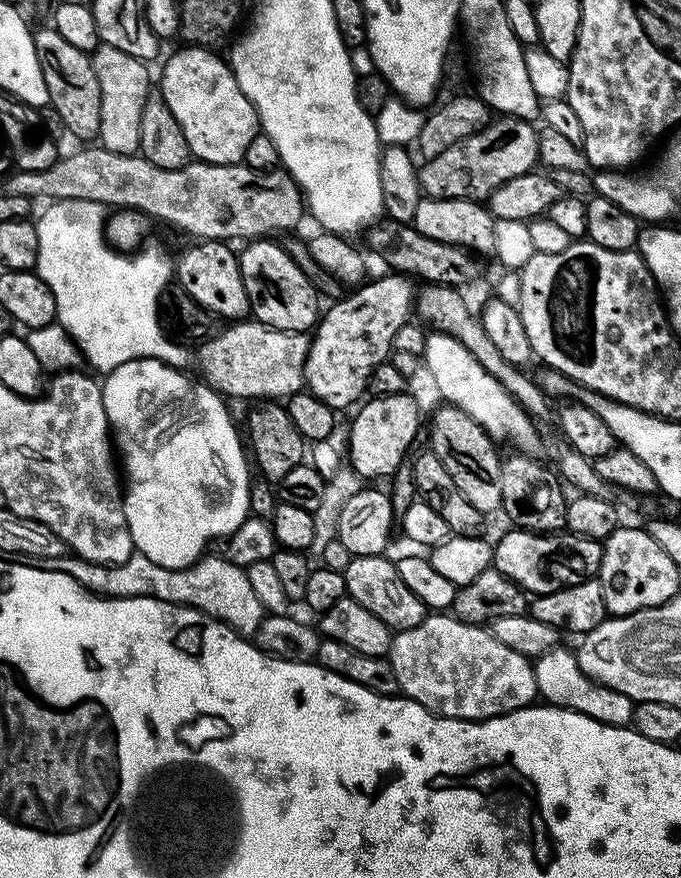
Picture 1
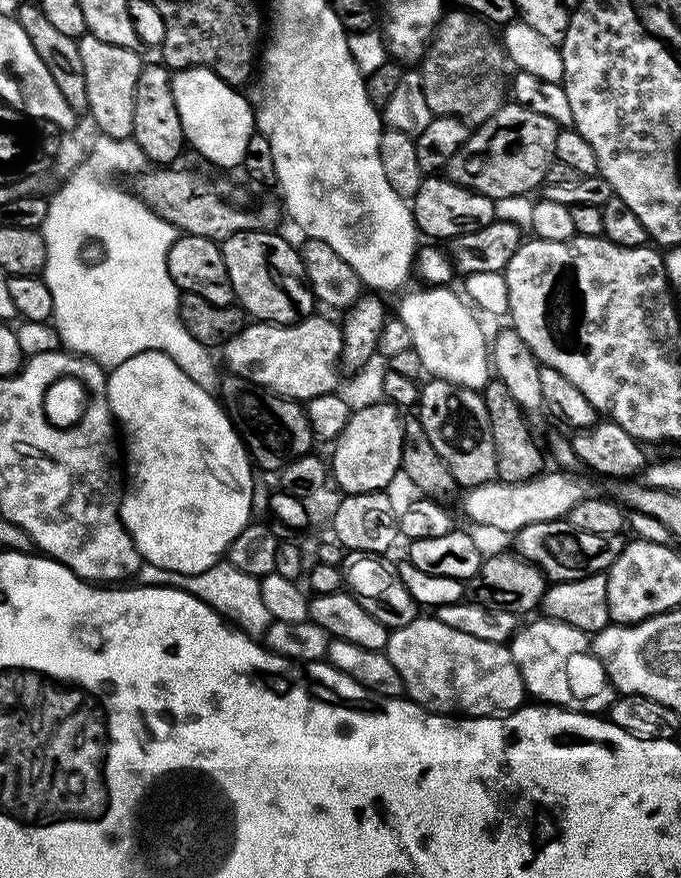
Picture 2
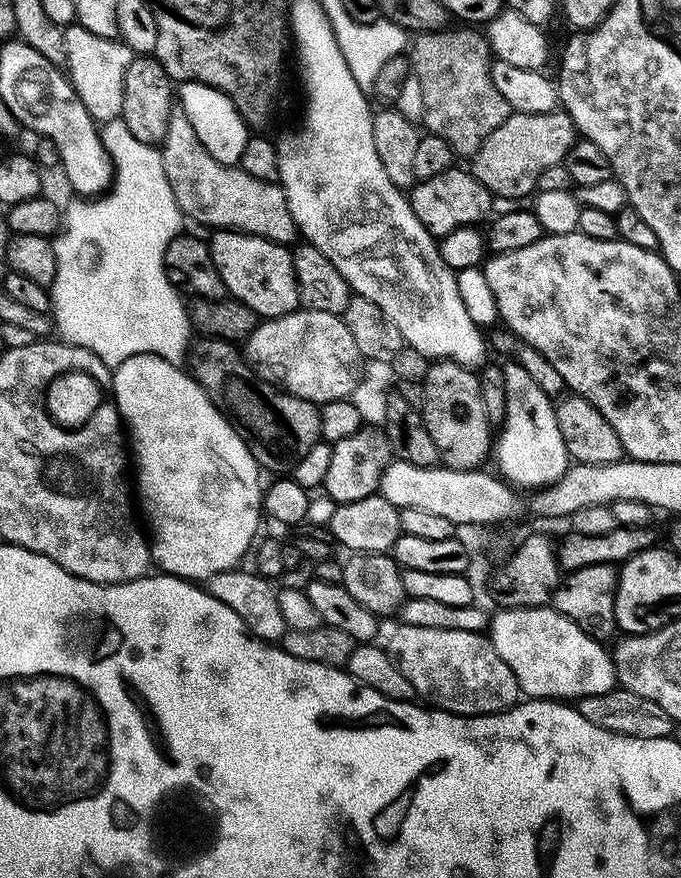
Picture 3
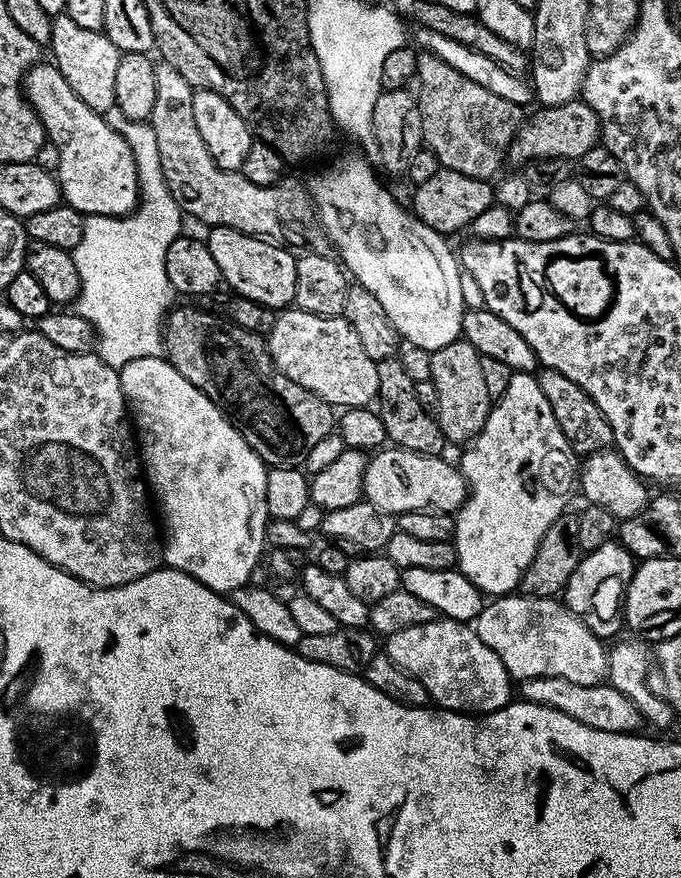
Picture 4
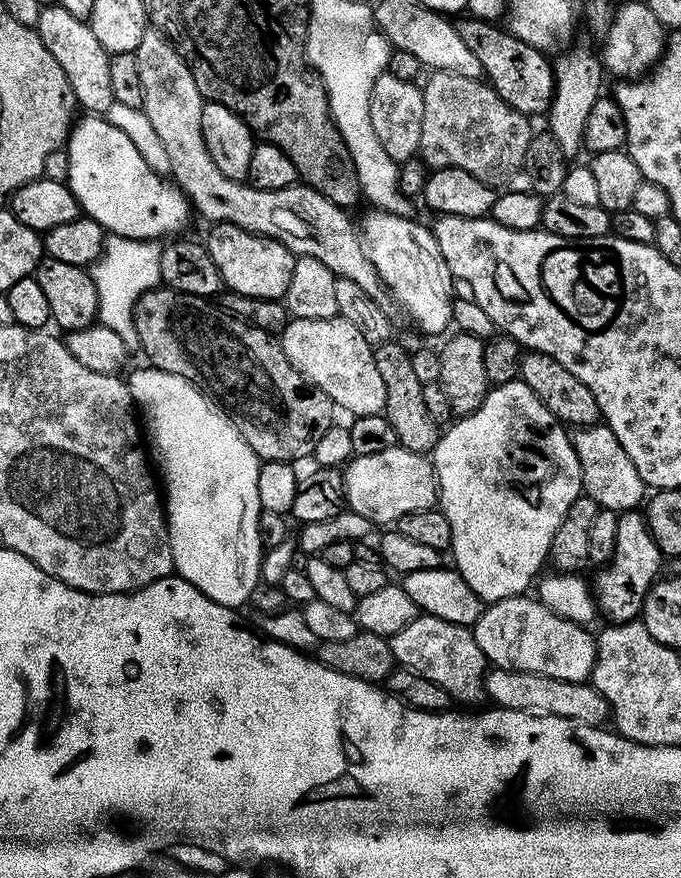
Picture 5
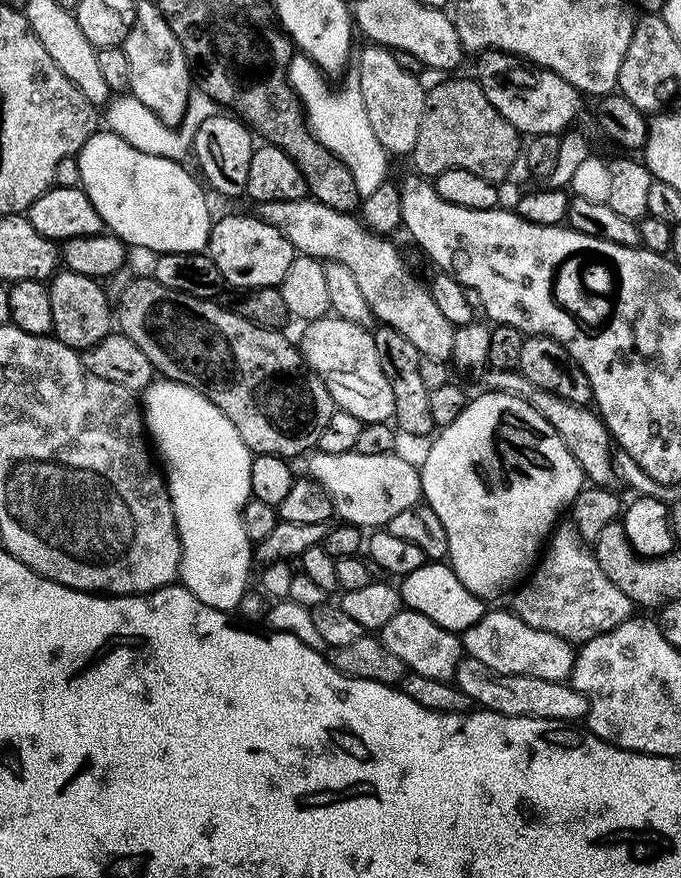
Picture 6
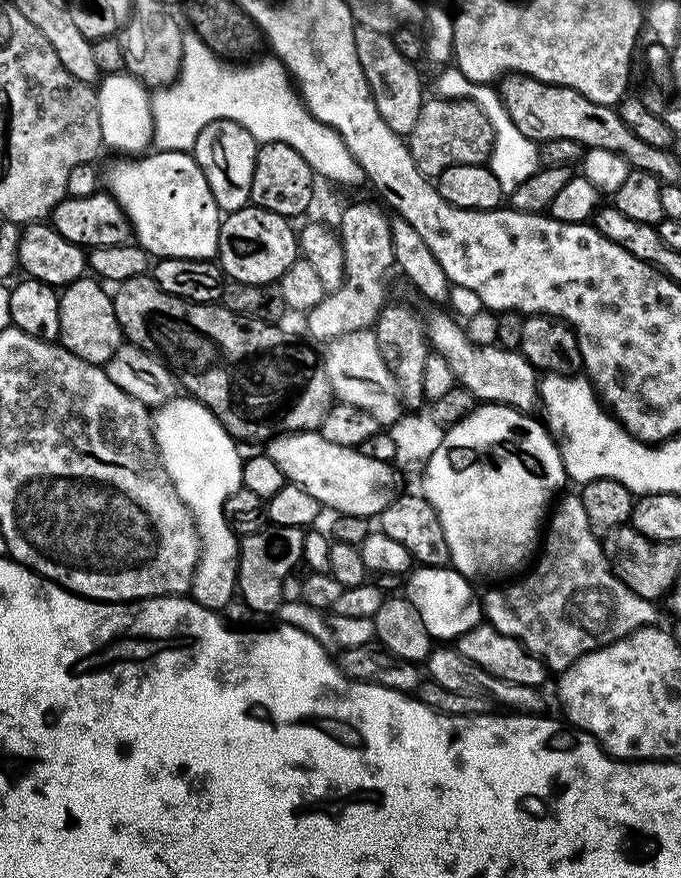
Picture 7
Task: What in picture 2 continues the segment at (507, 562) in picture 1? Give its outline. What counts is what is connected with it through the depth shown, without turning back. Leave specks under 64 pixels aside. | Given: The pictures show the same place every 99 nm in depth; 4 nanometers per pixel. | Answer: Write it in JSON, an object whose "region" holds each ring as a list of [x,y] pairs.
{"region":[[[564,518],[527,524],[521,532],[515,533],[514,540],[516,540],[515,551],[520,557],[540,569],[552,582],[577,580],[599,572],[607,573],[614,558],[618,558],[626,543],[623,535],[603,536],[598,533],[583,532]]]}

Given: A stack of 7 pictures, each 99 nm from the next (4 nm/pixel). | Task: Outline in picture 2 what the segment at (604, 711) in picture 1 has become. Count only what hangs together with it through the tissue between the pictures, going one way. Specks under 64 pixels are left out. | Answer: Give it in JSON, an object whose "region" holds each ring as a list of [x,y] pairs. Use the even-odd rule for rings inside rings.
{"region":[[[539,619],[525,628],[523,625],[510,641],[525,693],[541,705],[567,708],[570,712],[600,714],[611,708],[618,693],[596,656],[585,650],[590,644],[589,637],[569,624]],[[583,648],[584,652],[580,652]]]}

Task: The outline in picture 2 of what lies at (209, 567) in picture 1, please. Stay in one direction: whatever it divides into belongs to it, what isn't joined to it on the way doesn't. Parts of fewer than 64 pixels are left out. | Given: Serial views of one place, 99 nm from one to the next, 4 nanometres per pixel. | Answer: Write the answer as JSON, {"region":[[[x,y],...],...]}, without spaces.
{"region":[[[227,562],[210,566],[210,570],[202,570],[193,576],[177,576],[176,573],[167,572],[153,564],[141,563],[138,580],[144,586],[175,585],[177,588],[184,589],[194,598],[209,604],[217,614],[253,638],[263,637],[264,632],[273,621],[270,610],[266,610],[266,605],[262,602],[259,579],[238,570],[234,565]]]}

